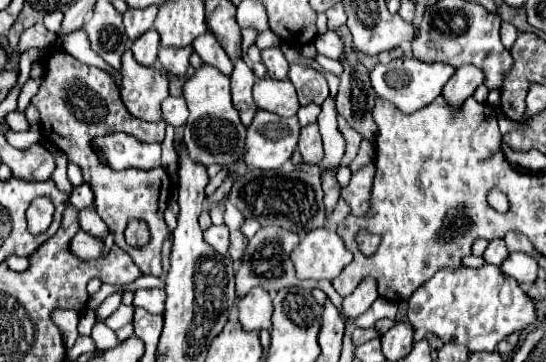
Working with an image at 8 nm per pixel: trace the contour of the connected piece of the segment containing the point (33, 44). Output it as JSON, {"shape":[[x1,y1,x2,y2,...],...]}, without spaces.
{"shape":[[42,23,32,25,30,29,26,29,20,35,20,43,18,43,18,53,24,53,28,49,46,49,56,41,56,33,50,33]]}

